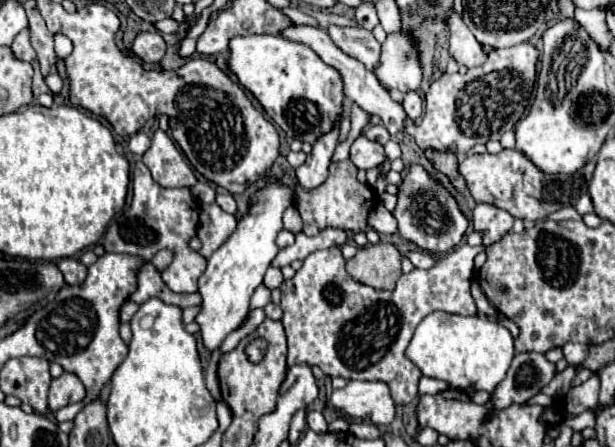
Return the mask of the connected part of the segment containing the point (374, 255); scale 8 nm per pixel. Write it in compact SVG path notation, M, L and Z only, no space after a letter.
M377 243L357 251L353 259L347 261L347 273L373 289L395 289L401 277L401 253L391 243Z

